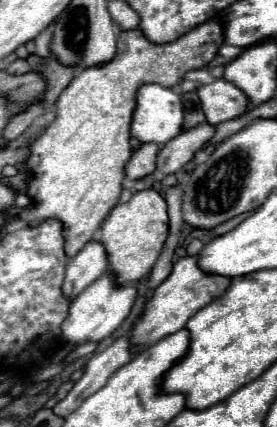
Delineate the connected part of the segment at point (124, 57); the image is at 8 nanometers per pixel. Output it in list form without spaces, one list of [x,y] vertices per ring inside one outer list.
[[[218,19],[198,25],[196,29],[188,31],[180,39],[166,45],[150,43],[140,29],[122,31],[118,35],[118,51],[114,55],[114,61],[110,61],[108,65],[90,67],[78,73],[56,99],[56,121],[50,123],[42,135],[38,135],[36,139],[28,143],[30,153],[28,153],[28,159],[24,161],[24,169],[30,173],[28,197],[32,199],[32,207],[28,211],[20,209],[16,217],[28,223],[30,227],[48,219],[58,219],[62,223],[66,257],[74,257],[94,237],[94,233],[100,229],[106,215],[118,203],[122,181],[124,181],[124,167],[132,155],[130,121],[132,121],[132,111],[136,105],[136,91],[140,89],[140,85],[158,83],[164,87],[172,87],[180,83],[188,71],[206,67],[214,59],[220,45],[224,43],[222,39],[224,39],[222,23]]]

